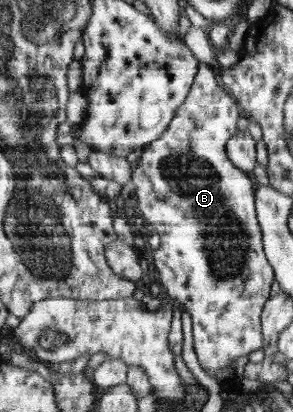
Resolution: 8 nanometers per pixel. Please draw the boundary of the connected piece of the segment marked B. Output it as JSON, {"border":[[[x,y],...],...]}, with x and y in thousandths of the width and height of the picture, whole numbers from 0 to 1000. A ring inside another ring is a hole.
{"border":[[[693,143],[679,158],[672,184],[645,233],[635,245],[611,260],[608,274],[584,294],[584,306],[570,308],[567,320],[543,340],[529,340],[512,352],[502,352],[485,369],[478,369],[471,393],[457,400],[451,417],[451,442],[464,456],[471,505],[495,532],[498,544],[522,549],[536,566],[546,570],[546,597],[536,607],[522,609],[526,648],[539,658],[546,689],[563,697],[567,711],[577,723],[608,728],[608,738],[621,750],[635,752],[655,774],[655,806],[659,806],[659,845],[669,857],[679,888],[703,910],[734,920],[737,913],[771,917],[775,903],[761,903],[761,893],[778,893],[802,869],[840,864],[850,854],[877,850],[891,835],[891,762],[898,740],[918,723],[918,694],[932,689],[932,660],[925,660],[925,643],[908,626],[904,609],[894,604],[894,563],[891,551],[881,546],[877,512],[867,507],[863,447],[857,437],[836,427],[836,415],[823,417],[812,405],[795,403],[775,383],[775,340],[809,320],[809,286],[819,277],[809,272],[809,252],[788,243],[788,233],[775,233],[761,223],[765,214],[747,214],[734,180],[713,165],[713,148]]]}

